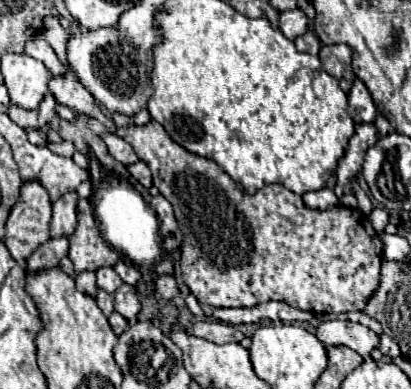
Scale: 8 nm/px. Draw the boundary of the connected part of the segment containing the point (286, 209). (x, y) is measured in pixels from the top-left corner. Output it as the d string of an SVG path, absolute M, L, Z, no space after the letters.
M66 73L50 77L48 89L58 103L116 129L116 135L126 139L134 147L136 155L148 163L154 187L158 187L158 191L174 205L178 225L184 233L180 261L182 277L200 303L210 307L254 307L264 301L284 301L290 307L310 313L348 313L362 311L366 307L380 283L382 241L364 213L342 205L326 211L308 209L302 197L288 191L284 185L266 185L258 193L248 195L214 161L198 157L174 143L160 123L150 121L142 127L130 125L126 129L118 129L114 121L94 105L92 93L84 89L74 75Z

